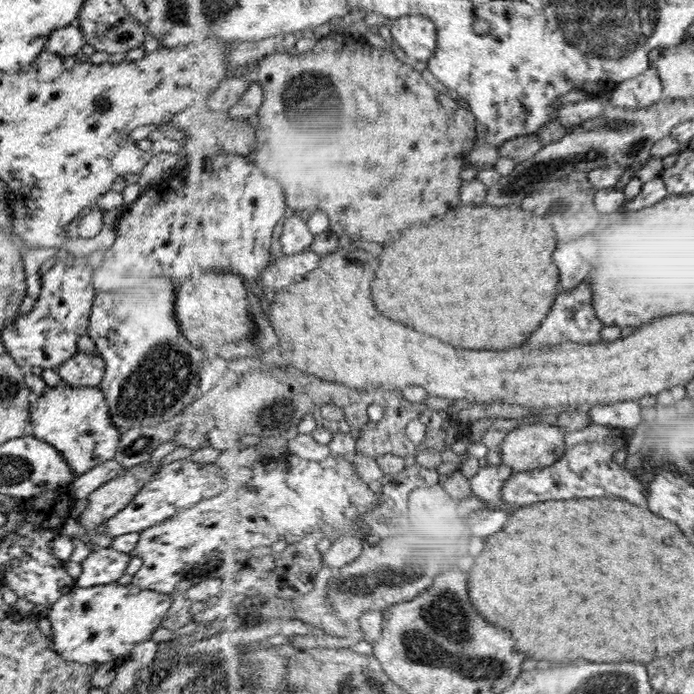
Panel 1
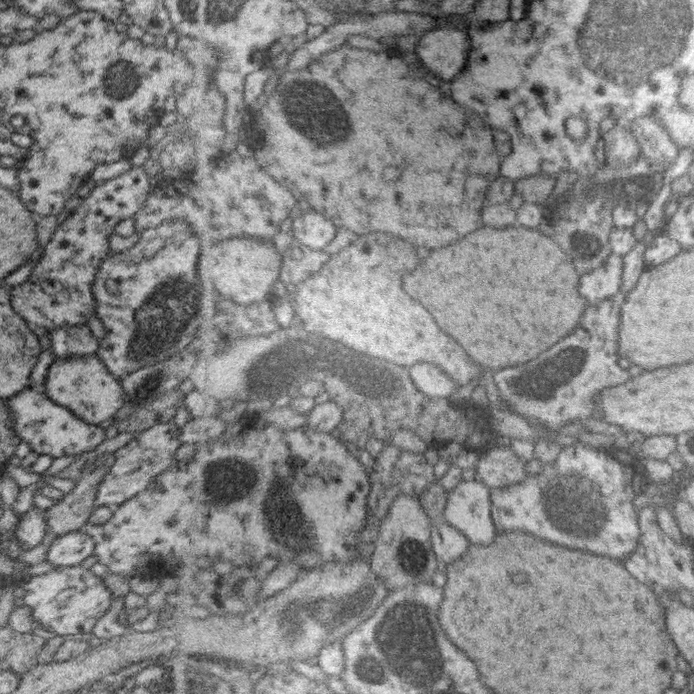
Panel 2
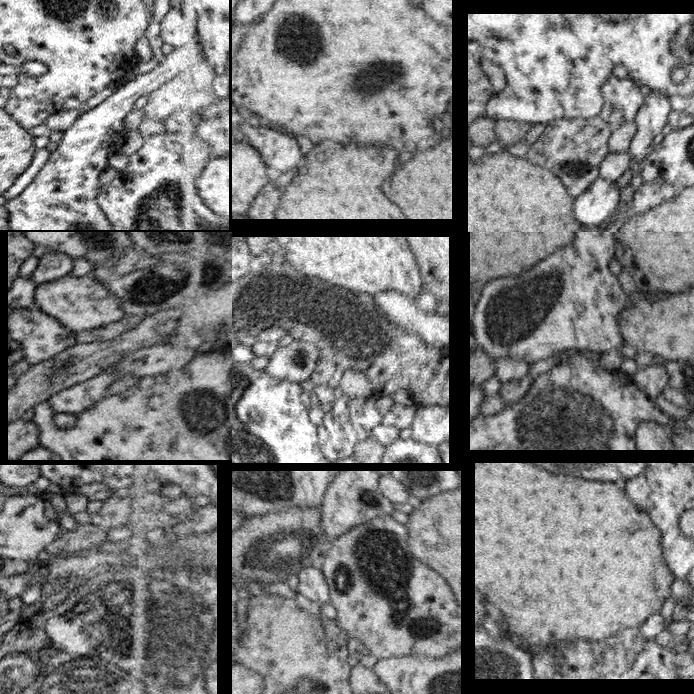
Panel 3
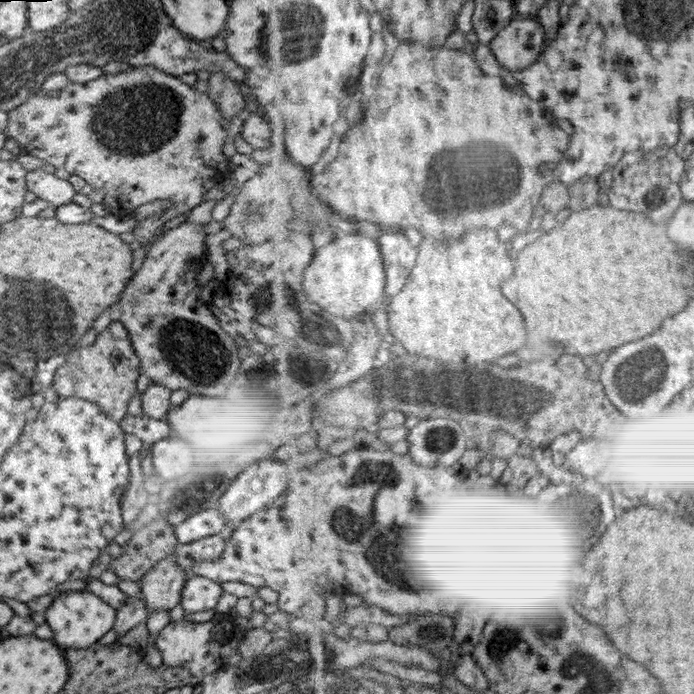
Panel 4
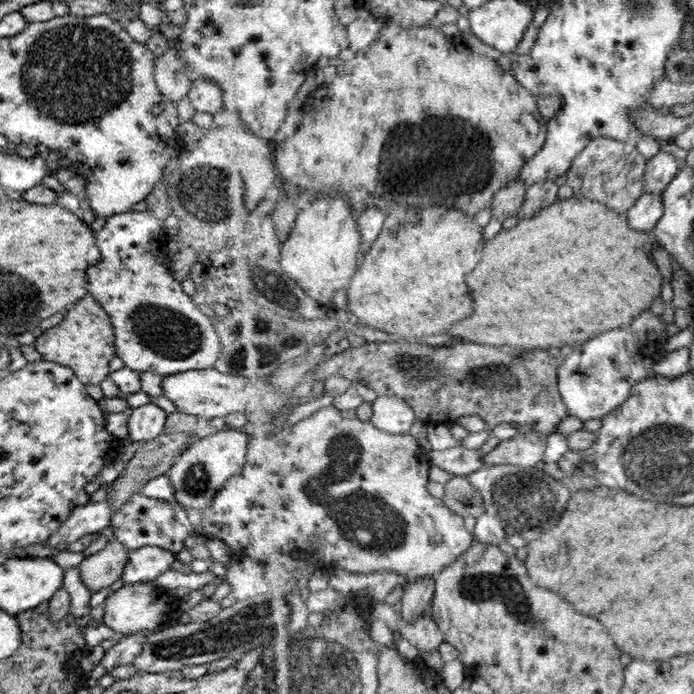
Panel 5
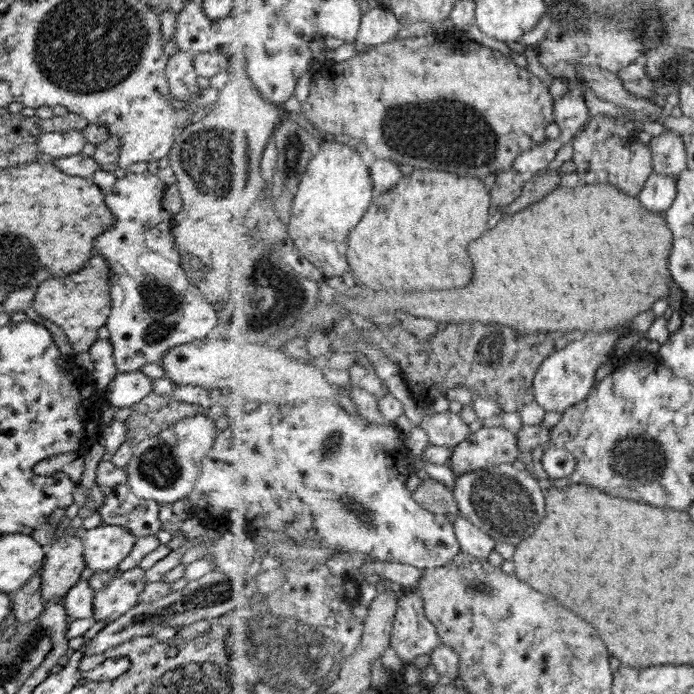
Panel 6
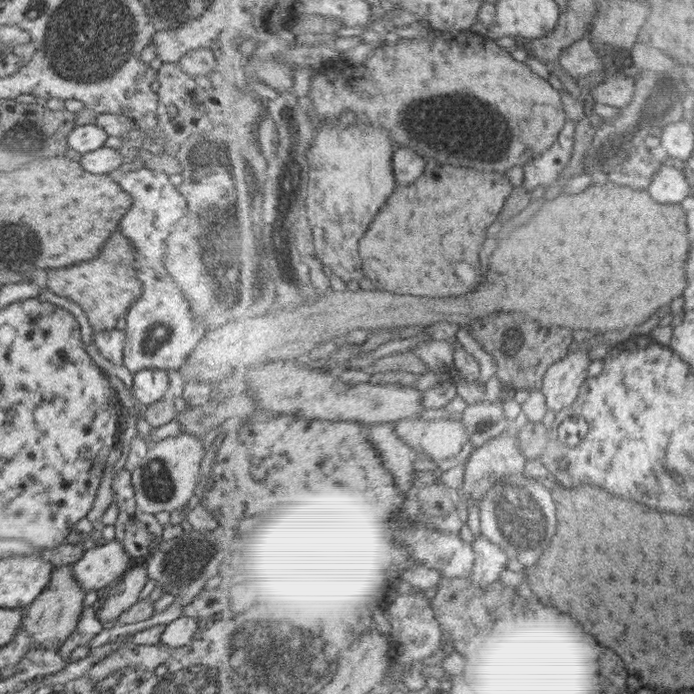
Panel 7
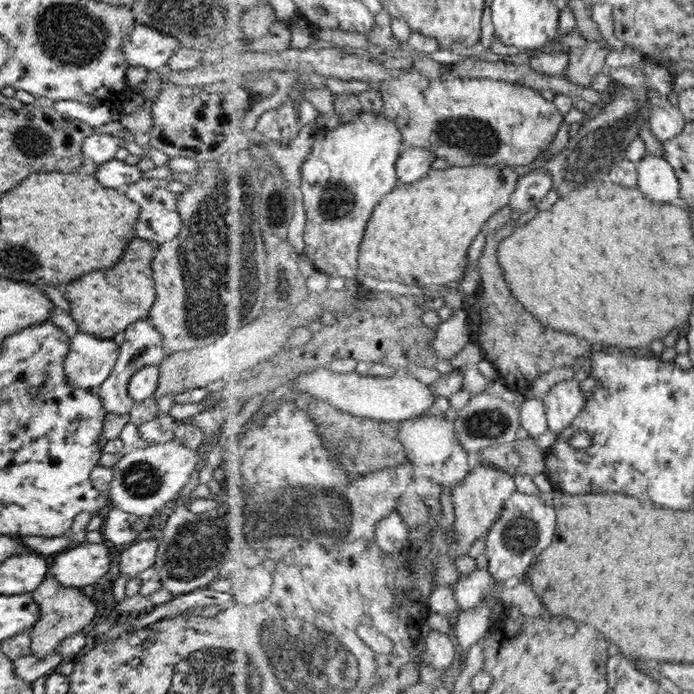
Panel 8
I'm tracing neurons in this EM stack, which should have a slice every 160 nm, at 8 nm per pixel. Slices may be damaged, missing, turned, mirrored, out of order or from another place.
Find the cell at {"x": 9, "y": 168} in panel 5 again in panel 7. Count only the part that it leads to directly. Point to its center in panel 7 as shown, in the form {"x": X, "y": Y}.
{"x": 86, "y": 139}

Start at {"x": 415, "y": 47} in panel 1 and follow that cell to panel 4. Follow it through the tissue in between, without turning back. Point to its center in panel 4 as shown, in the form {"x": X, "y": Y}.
{"x": 519, "y": 44}

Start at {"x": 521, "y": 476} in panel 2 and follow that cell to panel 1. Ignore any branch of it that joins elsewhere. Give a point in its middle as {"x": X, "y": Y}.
{"x": 531, "y": 447}

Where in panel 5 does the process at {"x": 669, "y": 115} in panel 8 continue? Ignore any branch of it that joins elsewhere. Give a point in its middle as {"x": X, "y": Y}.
{"x": 662, "y": 169}

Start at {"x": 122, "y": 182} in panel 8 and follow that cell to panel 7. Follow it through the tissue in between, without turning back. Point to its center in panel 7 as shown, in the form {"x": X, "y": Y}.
{"x": 106, "y": 161}

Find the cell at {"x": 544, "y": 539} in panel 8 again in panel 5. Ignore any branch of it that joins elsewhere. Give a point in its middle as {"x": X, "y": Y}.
{"x": 530, "y": 502}

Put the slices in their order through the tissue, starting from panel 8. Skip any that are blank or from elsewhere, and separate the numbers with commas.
8, 7, 6, 5, 4, 3, 2, 1

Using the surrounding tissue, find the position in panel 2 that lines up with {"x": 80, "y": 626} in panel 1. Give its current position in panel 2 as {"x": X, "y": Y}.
{"x": 42, "y": 600}

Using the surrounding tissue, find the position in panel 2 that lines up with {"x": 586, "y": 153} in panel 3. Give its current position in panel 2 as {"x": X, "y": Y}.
{"x": 598, "y": 224}

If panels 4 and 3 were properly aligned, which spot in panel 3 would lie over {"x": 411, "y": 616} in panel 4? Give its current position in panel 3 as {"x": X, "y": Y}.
{"x": 261, "y": 529}

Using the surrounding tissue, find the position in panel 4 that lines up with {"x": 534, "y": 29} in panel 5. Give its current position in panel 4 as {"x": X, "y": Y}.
{"x": 557, "y": 44}

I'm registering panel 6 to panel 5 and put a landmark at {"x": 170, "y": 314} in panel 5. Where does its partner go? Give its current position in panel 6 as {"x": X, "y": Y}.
{"x": 161, "y": 276}

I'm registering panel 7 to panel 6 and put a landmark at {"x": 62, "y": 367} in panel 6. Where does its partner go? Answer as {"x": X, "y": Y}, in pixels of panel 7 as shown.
{"x": 81, "y": 356}

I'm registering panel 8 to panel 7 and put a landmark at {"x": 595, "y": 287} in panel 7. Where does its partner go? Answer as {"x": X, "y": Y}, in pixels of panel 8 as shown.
{"x": 594, "y": 291}

